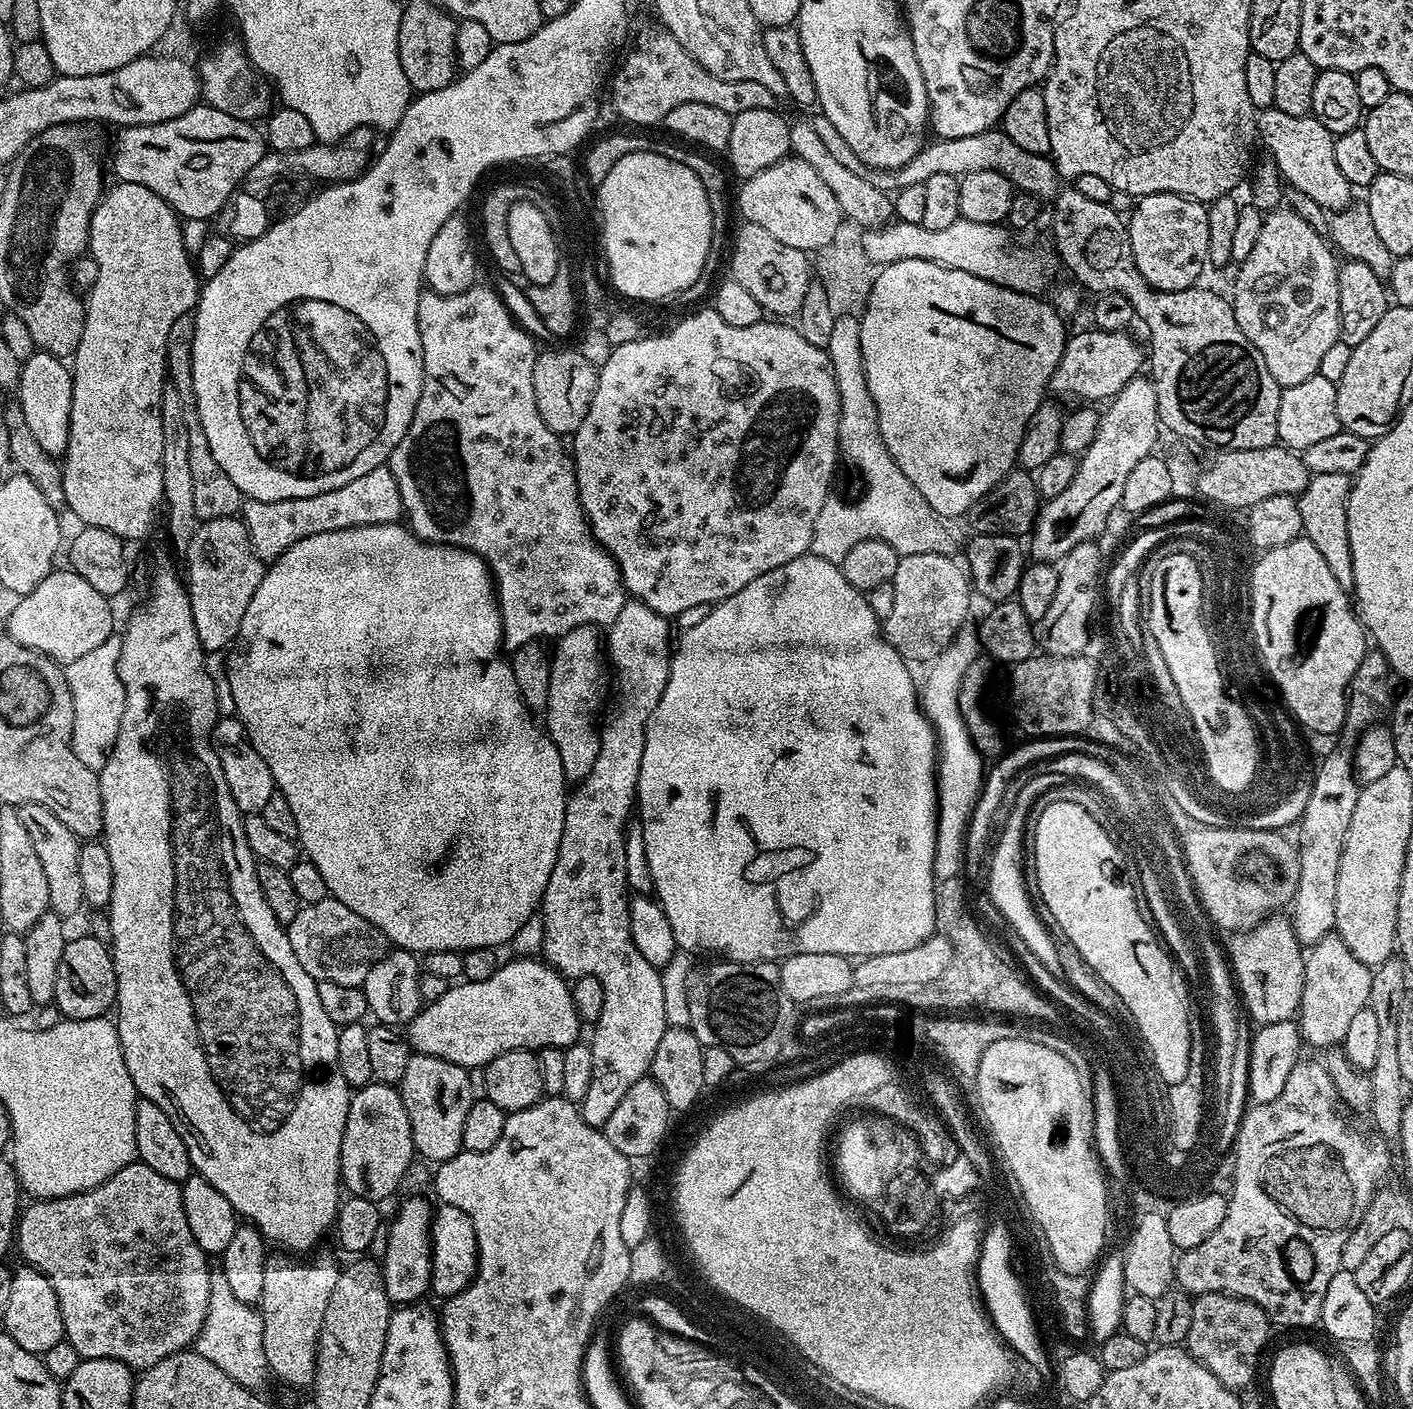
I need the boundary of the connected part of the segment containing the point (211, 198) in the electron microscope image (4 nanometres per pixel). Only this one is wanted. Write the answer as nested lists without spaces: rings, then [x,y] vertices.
[[[203,102],[186,110],[186,114],[170,118],[161,124],[133,124],[117,131],[120,133],[116,136],[116,149],[112,152],[115,179],[125,184],[146,186],[146,190],[154,190],[154,194],[158,194],[158,198],[166,201],[176,215],[185,221],[211,221],[222,210],[222,206],[233,199],[232,191],[247,181],[250,170],[258,166],[265,154],[266,136],[256,127],[255,123],[234,118]]]

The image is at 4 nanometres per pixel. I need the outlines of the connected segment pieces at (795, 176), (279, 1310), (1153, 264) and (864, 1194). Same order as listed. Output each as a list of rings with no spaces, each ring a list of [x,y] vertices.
[[[794,154],[758,174],[747,177],[741,184],[744,184],[740,188],[740,212],[744,215],[743,219],[754,226],[762,226],[762,230],[766,230],[773,238],[778,238],[778,242],[786,242],[786,246],[794,246],[812,254],[826,247],[834,238],[835,230],[842,219],[838,198],[834,198],[830,186],[822,182],[818,170],[814,170],[814,166],[802,162]]]
[[[320,1256],[309,1264],[295,1264],[295,1259],[269,1259],[262,1274],[262,1298],[258,1311],[263,1316],[262,1346],[266,1350],[269,1373],[292,1388],[307,1389],[316,1373],[316,1347],[322,1330],[322,1317],[334,1282],[342,1268],[328,1256]]]
[[[1150,194],[1135,201],[1132,217],[1127,217],[1132,257],[1152,288],[1159,292],[1186,290],[1197,283],[1208,258],[1207,207],[1201,201],[1178,194]]]
[[[866,1114],[860,1120],[850,1123],[838,1146],[838,1172],[843,1184],[858,1198],[866,1202],[879,1202],[887,1197],[890,1184],[898,1178],[911,1175],[919,1166],[924,1150],[919,1133],[908,1128],[909,1125],[879,1114]]]

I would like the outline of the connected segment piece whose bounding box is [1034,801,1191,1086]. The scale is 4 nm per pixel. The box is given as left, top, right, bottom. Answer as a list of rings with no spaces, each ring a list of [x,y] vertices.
[[[1057,802],[1052,806],[1048,806],[1042,813],[1042,818],[1034,823],[1034,856],[1036,857],[1036,869],[1038,870],[1038,890],[1040,891],[1040,900],[1046,908],[1050,910],[1050,914],[1054,914],[1054,918],[1058,922],[1058,926],[1062,926],[1062,930],[1066,930],[1066,938],[1070,938],[1070,942],[1074,942],[1074,946],[1078,950],[1078,954],[1082,954],[1082,958],[1090,965],[1092,969],[1099,970],[1102,978],[1109,980],[1110,988],[1116,988],[1118,998],[1122,998],[1124,1003],[1124,1012],[1132,1016],[1135,1028],[1142,1034],[1145,1039],[1146,1046],[1153,1052],[1154,1066],[1157,1067],[1158,1074],[1168,1086],[1181,1083],[1186,1074],[1190,1071],[1190,1050],[1188,1047],[1188,1036],[1184,1032],[1184,1023],[1182,1022],[1182,1004],[1185,998],[1190,996],[1190,988],[1184,977],[1176,979],[1176,973],[1172,973],[1172,967],[1164,961],[1164,956],[1158,954],[1158,949],[1152,945],[1148,931],[1153,925],[1148,922],[1141,922],[1140,911],[1142,911],[1141,901],[1138,899],[1138,892],[1132,889],[1130,881],[1124,877],[1124,857],[1125,853],[1113,837],[1108,836],[1105,829],[1102,828],[1095,818],[1082,808],[1075,805],[1074,802]]]

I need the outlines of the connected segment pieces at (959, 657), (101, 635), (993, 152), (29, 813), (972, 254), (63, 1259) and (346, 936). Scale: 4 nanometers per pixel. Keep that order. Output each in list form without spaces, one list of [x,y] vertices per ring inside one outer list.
[[[971,626],[959,628],[956,638],[942,654],[938,654],[927,665],[928,677],[919,685],[918,699],[920,708],[936,731],[938,743],[938,771],[936,774],[936,794],[938,811],[936,813],[936,845],[934,846],[934,874],[937,881],[949,880],[960,876],[966,868],[966,845],[968,825],[976,804],[980,801],[980,792],[984,788],[986,760],[970,738],[962,710],[958,706],[958,690],[966,666],[981,655],[980,637],[977,629]]]
[[[54,570],[49,576],[42,578],[42,582],[34,586],[34,590],[19,597],[15,603],[6,625],[8,635],[14,638],[14,642],[33,648],[35,652],[41,652],[61,666],[73,664],[75,660],[82,658],[82,654],[90,654],[90,650],[102,646],[102,642],[113,639],[112,608],[108,605],[111,604],[109,597],[98,594],[98,590],[94,590],[94,586],[86,582],[86,578],[71,570],[65,572]]]
[[[816,114],[816,117],[811,117],[810,123],[814,130],[818,130],[818,138],[822,138],[822,142],[840,165],[847,166],[852,173],[858,174],[858,178],[870,182],[874,190],[882,190],[885,194],[898,193],[906,186],[924,184],[926,178],[932,177],[933,174],[950,174],[959,178],[966,174],[974,174],[974,170],[994,170],[1009,180],[1013,189],[1028,192],[1037,198],[1044,198],[1047,192],[1054,191],[1056,183],[1061,183],[1062,180],[1056,173],[1056,165],[1048,156],[1030,154],[1030,150],[1022,150],[1022,146],[1013,142],[1003,130],[970,134],[970,138],[936,138],[933,139],[933,144],[932,141],[925,143],[920,152],[914,154],[910,162],[906,162],[906,166],[871,168],[858,158],[858,154],[854,154],[854,150],[850,150],[850,145],[846,143],[846,138],[842,138],[842,134],[838,134],[834,122],[830,122],[822,114]]]
[[[21,804],[18,811],[22,818],[22,826],[26,826],[26,834],[30,834],[30,842],[34,842],[34,851],[42,862],[42,870],[46,874],[46,886],[50,886],[50,898],[48,903],[51,911],[61,918],[69,918],[79,908],[85,907],[84,895],[82,894],[82,881],[78,875],[78,854],[80,853],[81,841],[58,822],[54,814],[46,806],[37,804]]]
[[[958,219],[954,226],[946,226],[946,230],[928,230],[921,224],[890,222],[882,228],[865,229],[862,234],[863,249],[872,264],[893,264],[906,258],[922,258],[930,262],[938,262],[947,268],[954,270],[966,270],[966,274],[974,274],[978,278],[986,278],[986,282],[994,282],[1003,288],[1009,288],[1015,292],[1029,294],[1043,293],[1044,288],[1044,264],[1028,248],[1015,248],[1012,245],[1009,229],[999,224],[983,224],[982,222],[970,222],[966,219]]]
[[[133,1162],[118,1170],[118,1174],[114,1174],[106,1182],[90,1190],[73,1196],[59,1196],[53,1200],[37,1199],[28,1209],[26,1208],[18,1216],[15,1243],[18,1248],[20,1244],[20,1252],[24,1255],[23,1263],[37,1268],[50,1282],[50,1286],[54,1286],[58,1310],[62,1310],[64,1339],[70,1342],[70,1346],[74,1346],[74,1350],[78,1350],[83,1359],[110,1358],[122,1362],[133,1370],[143,1370],[152,1368],[170,1354],[183,1352],[189,1346],[195,1345],[196,1338],[203,1328],[207,1306],[210,1304],[211,1278],[214,1272],[212,1268],[208,1269],[209,1257],[200,1249],[198,1242],[194,1242],[194,1234],[190,1234],[190,1222],[186,1222],[186,1210],[182,1206],[182,1187],[179,1183],[164,1178],[146,1164]]]
[[[331,898],[322,902],[314,902],[301,907],[300,912],[286,926],[290,946],[294,950],[294,958],[302,962],[302,970],[315,980],[338,982],[341,986],[361,987],[370,974],[370,966],[374,966],[386,951],[386,941],[362,914],[354,914],[350,906],[342,906],[342,902]]]

